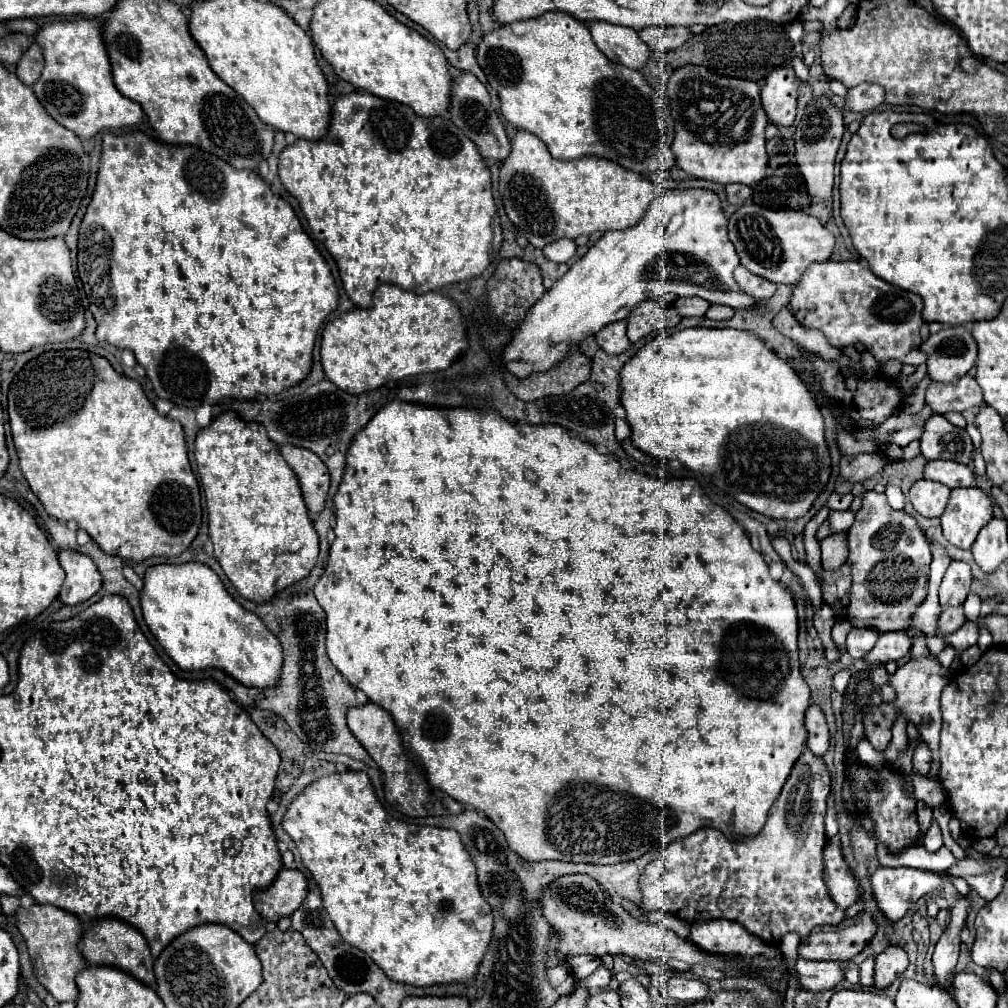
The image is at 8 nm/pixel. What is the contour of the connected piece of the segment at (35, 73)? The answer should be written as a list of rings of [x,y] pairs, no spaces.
[[[30,45],[28,51],[22,55],[22,59],[16,63],[16,77],[24,83],[24,85],[34,85],[34,81],[40,77],[44,69],[44,59],[42,59],[42,51],[38,45]]]

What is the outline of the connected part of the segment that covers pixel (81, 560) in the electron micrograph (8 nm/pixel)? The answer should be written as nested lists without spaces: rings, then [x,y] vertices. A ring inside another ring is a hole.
[[[64,549],[58,553],[58,559],[66,571],[66,579],[60,589],[60,599],[66,605],[76,605],[90,599],[102,587],[100,573],[88,555],[74,549]]]

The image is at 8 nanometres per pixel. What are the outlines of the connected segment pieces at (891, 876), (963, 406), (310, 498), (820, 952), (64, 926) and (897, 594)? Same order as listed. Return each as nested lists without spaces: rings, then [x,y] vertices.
[[[880,865],[878,871],[872,875],[872,893],[874,893],[874,901],[878,905],[878,911],[886,917],[888,923],[896,923],[898,919],[902,919],[910,905],[914,905],[920,897],[924,897],[930,891],[942,889],[946,881],[952,881],[954,877],[946,875],[946,873],[932,873],[932,871],[922,871],[922,869],[912,869],[912,867],[884,867]]]
[[[964,375],[958,383],[954,385],[928,385],[926,391],[926,405],[934,413],[950,413],[950,411],[966,411],[970,407],[982,405],[982,389],[976,383],[972,375]]]
[[[290,443],[282,445],[280,453],[296,473],[296,477],[300,481],[302,497],[304,497],[310,513],[312,515],[320,513],[324,509],[326,493],[328,493],[328,487],[330,487],[330,477],[328,477],[326,465],[322,463],[322,459],[318,459],[308,449],[294,447]]]
[[[872,913],[856,915],[856,923],[812,931],[798,945],[798,955],[808,961],[844,961],[858,955],[872,939],[876,925]]]
[[[32,903],[30,907],[18,907],[14,917],[16,917],[16,929],[22,933],[26,941],[36,979],[48,989],[48,993],[56,1001],[60,1003],[76,1001],[78,989],[74,977],[78,975],[78,971],[86,967],[86,961],[76,947],[82,933],[80,919],[64,909],[58,909],[54,905],[40,905],[40,903]]]
[[[862,493],[862,507],[856,511],[854,525],[848,529],[848,559],[852,573],[848,619],[856,627],[884,631],[902,631],[908,619],[928,593],[928,573],[932,563],[930,541],[916,519],[888,505],[884,495]]]

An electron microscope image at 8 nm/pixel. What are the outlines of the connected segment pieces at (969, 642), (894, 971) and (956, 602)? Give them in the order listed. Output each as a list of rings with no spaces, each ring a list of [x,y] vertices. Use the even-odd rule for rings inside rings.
[[[966,621],[962,629],[958,629],[956,633],[952,633],[952,637],[946,639],[946,643],[950,643],[958,653],[976,645],[976,641],[978,641],[978,623],[974,621]]]
[[[888,945],[880,955],[876,955],[874,979],[878,989],[888,987],[898,977],[898,973],[906,971],[906,967],[908,967],[906,951],[898,945]]]
[[[952,561],[944,579],[942,579],[942,585],[940,585],[942,609],[960,607],[968,597],[970,583],[972,583],[970,567],[964,561]]]

